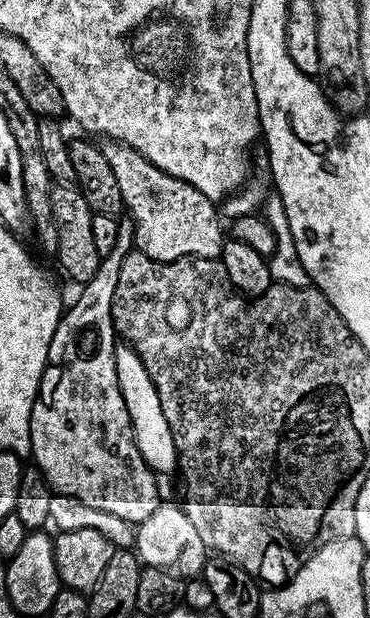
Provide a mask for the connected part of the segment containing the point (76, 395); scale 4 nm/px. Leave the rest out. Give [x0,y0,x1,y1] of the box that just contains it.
[30,216,162,523]

